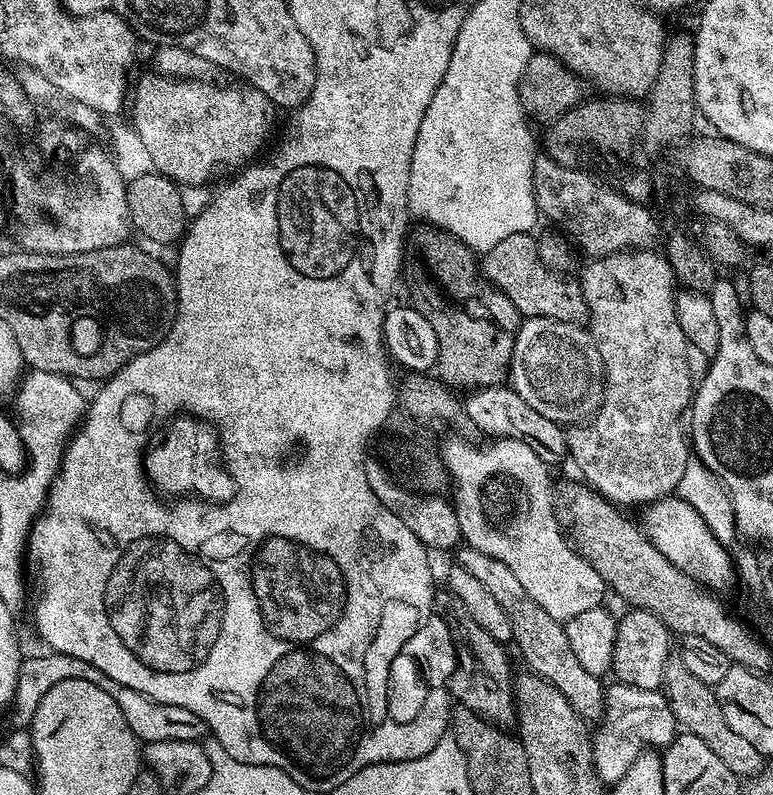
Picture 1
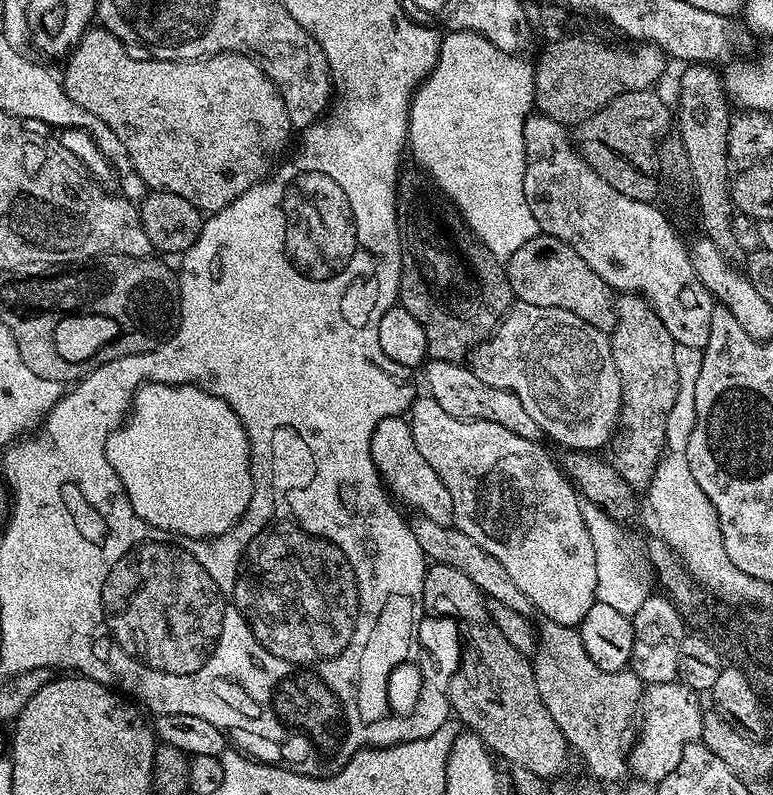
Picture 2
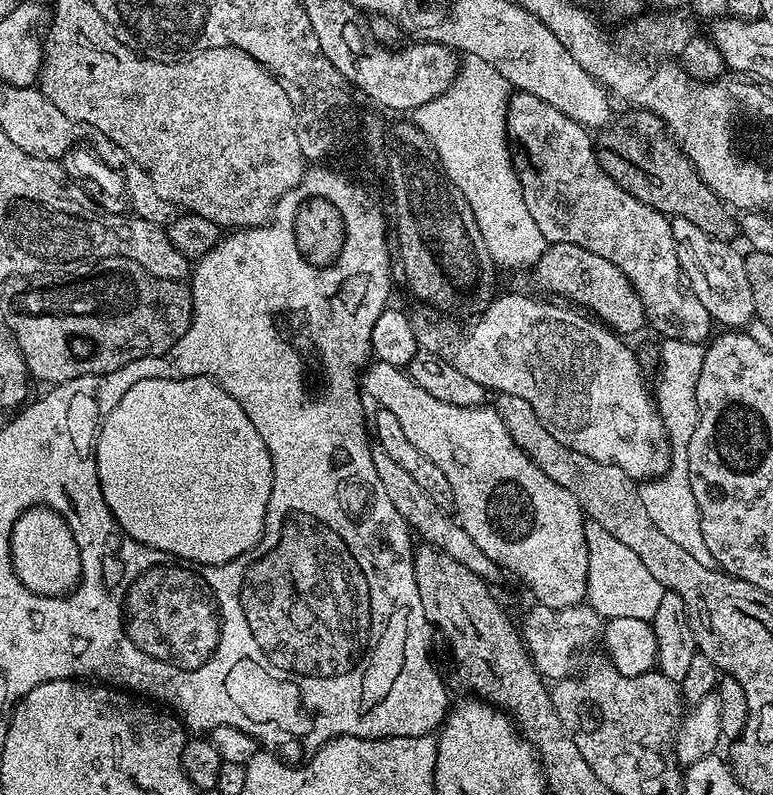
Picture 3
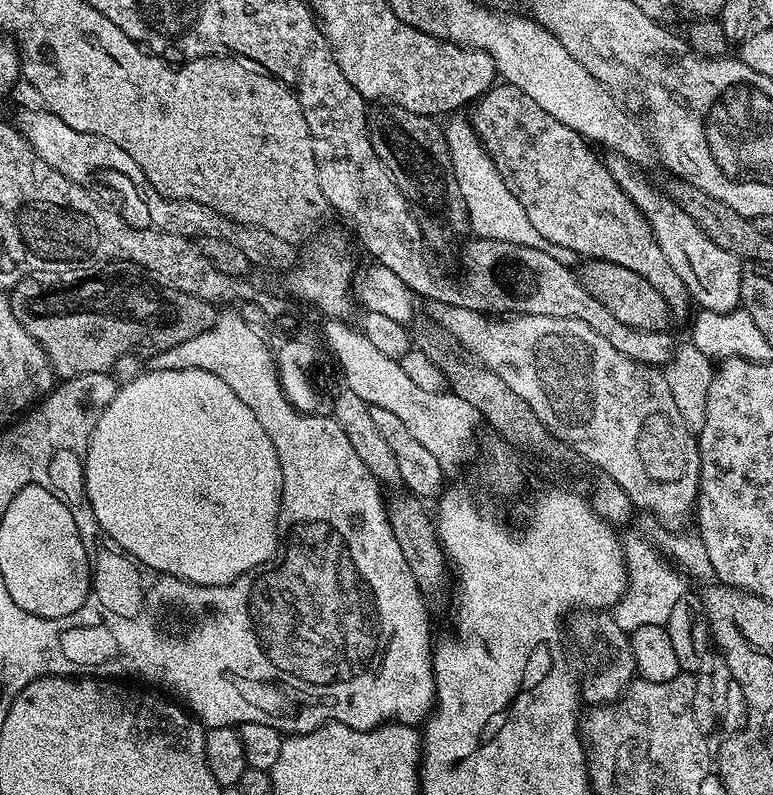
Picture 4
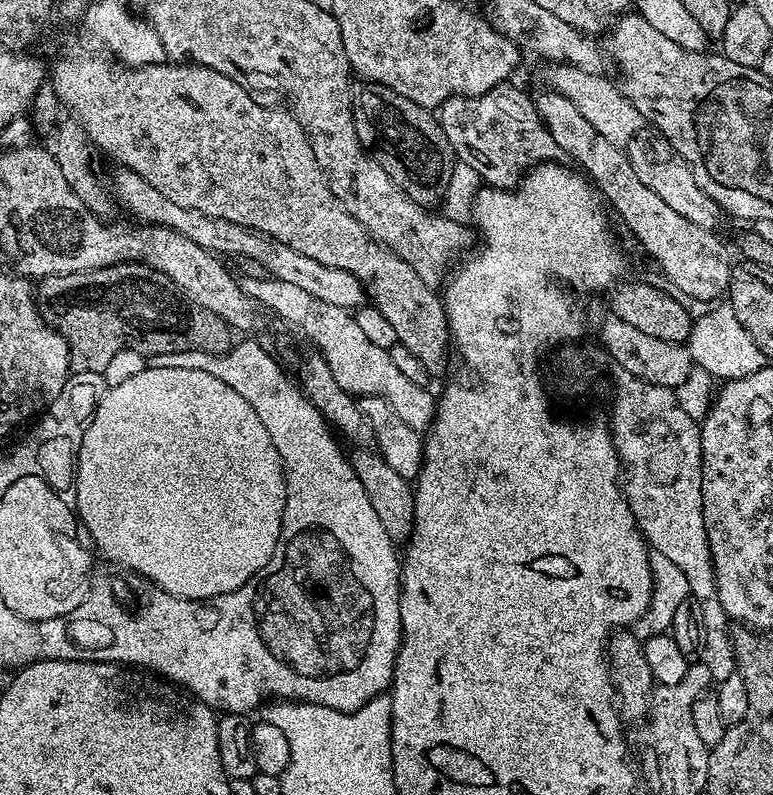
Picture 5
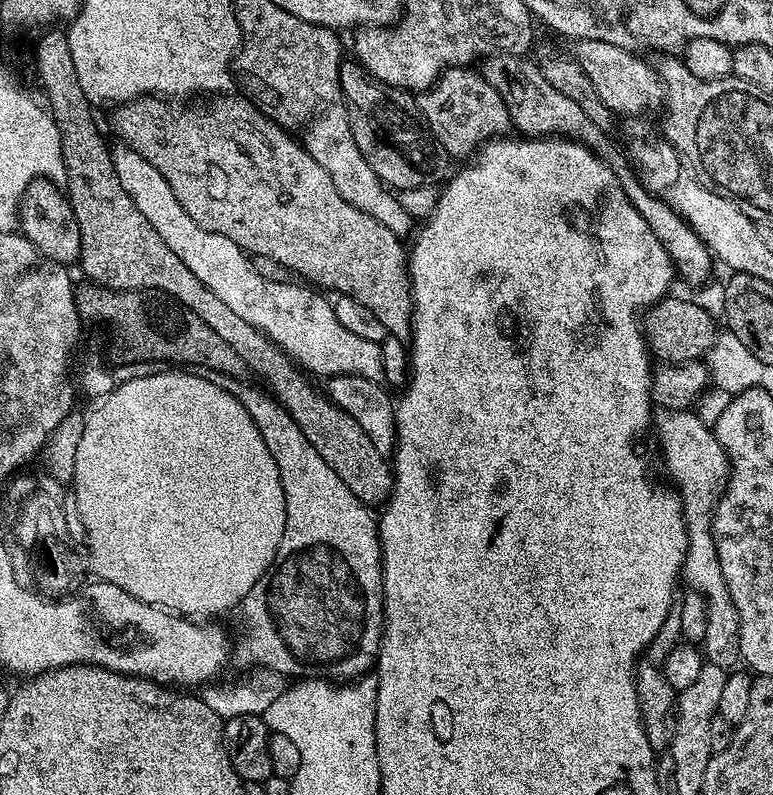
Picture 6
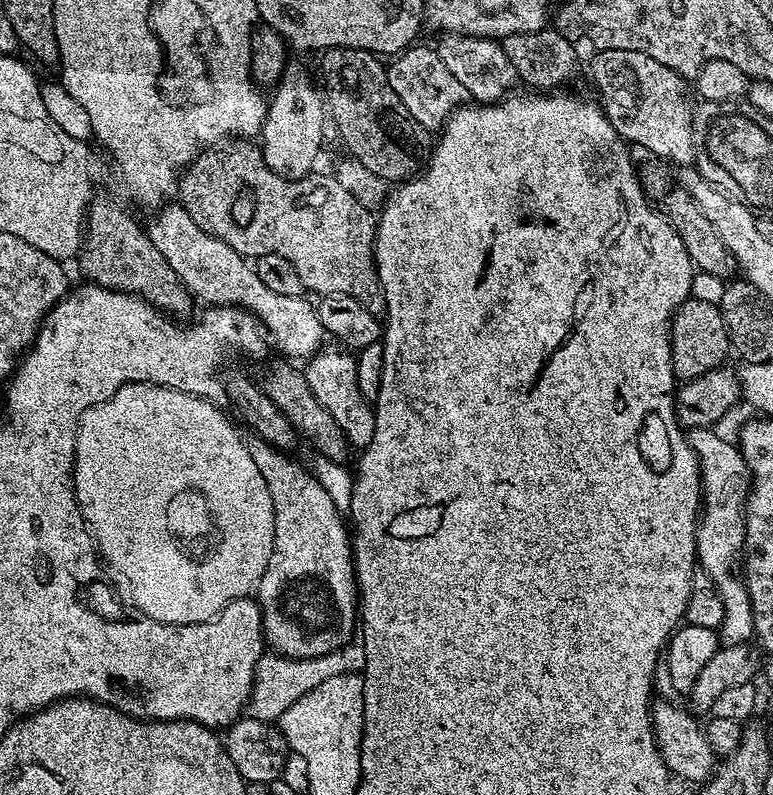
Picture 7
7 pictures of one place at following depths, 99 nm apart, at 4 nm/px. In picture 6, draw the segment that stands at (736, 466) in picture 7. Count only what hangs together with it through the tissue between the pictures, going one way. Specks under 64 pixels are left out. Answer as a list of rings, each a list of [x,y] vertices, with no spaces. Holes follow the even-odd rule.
[[[665,411],[665,416],[655,421],[654,432],[655,435],[656,432],[660,435],[660,452],[664,455],[664,468],[673,480],[671,483],[678,489],[684,507],[688,549],[684,551],[682,576],[685,581],[688,579],[687,587],[704,595],[708,603],[708,629],[702,642],[702,652],[707,663],[732,670],[741,663],[740,619],[738,610],[732,604],[730,590],[726,590],[722,566],[718,566],[718,550],[712,533],[712,515],[717,502],[724,495],[724,487],[728,485],[730,465],[728,455],[722,450],[715,431],[709,425],[707,428],[703,418],[695,416],[693,412]]]

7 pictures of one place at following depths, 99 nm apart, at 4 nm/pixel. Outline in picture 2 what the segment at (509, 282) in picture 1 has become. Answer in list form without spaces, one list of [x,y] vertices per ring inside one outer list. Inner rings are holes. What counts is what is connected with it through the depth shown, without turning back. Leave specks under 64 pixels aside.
[[[543,234],[535,236],[513,256],[507,257],[506,271],[513,297],[519,303],[568,310],[602,333],[610,334],[616,325],[616,307],[612,289],[586,265],[574,248],[561,239]]]

